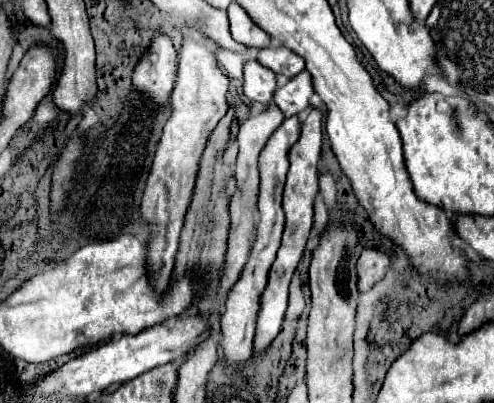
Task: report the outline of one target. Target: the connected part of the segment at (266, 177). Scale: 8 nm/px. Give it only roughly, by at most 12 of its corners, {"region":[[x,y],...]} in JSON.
{"region":[[285,118],[259,156],[259,222],[221,314],[225,366],[251,358],[259,296],[283,234],[281,194],[301,132]]}

